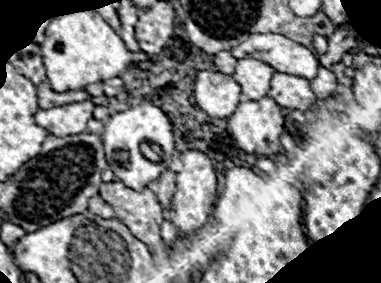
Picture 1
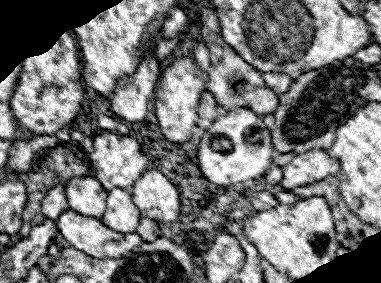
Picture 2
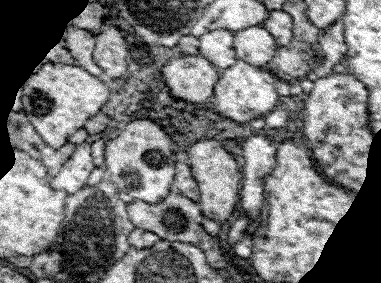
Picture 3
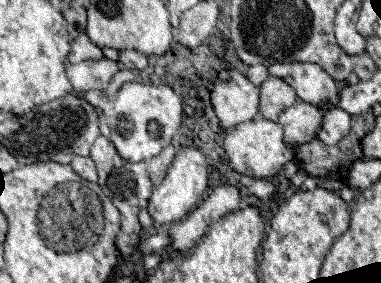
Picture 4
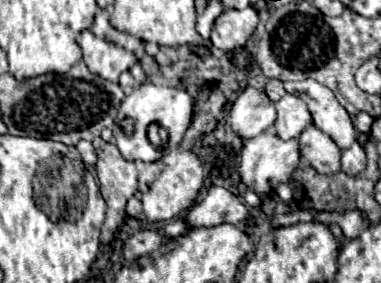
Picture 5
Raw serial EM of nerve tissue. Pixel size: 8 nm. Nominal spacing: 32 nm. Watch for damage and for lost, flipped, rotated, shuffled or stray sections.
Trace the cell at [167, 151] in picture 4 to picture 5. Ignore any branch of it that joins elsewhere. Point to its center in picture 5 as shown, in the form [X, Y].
[150, 171]

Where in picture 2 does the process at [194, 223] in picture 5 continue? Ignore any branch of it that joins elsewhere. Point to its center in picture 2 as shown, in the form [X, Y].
[127, 103]

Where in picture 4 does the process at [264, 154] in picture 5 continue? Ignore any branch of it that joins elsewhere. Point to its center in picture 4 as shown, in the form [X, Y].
[258, 148]

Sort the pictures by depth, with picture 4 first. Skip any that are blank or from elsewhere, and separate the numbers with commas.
4, 3, 2, 1, 5

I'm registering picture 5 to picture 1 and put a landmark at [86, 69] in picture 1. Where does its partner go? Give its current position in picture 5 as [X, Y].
[151, 23]

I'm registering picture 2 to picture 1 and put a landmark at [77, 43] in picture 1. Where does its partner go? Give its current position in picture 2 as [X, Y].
[302, 245]

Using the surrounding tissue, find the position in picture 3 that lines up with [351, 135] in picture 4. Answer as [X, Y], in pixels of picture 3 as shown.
[293, 23]

